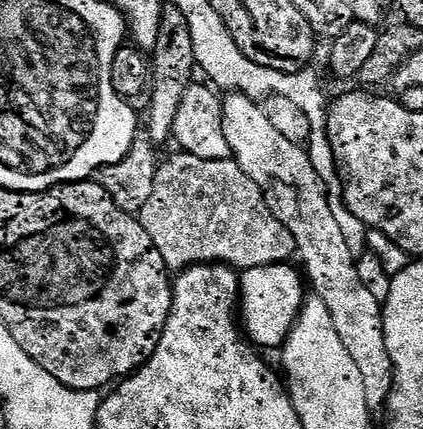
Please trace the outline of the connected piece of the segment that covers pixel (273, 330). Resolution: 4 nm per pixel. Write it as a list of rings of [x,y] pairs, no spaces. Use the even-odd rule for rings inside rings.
[[[289,263],[264,265],[244,270],[240,274],[239,317],[248,340],[254,346],[266,345],[269,349],[275,348],[274,350],[284,346],[297,316],[301,313],[301,307],[307,300],[307,285],[302,274],[298,270],[297,274],[291,266]]]

